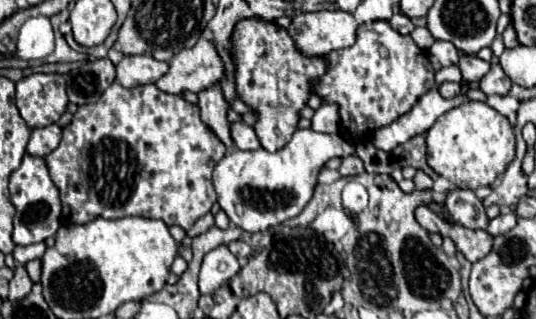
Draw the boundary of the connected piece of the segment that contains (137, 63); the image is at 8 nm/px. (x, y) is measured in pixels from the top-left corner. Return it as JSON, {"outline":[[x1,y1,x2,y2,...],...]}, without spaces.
{"outline":[[150,54,124,56,116,64,116,72,118,72,116,80,126,88,140,84,154,84,160,76,164,76,164,72,168,72,168,62,160,62]]}

